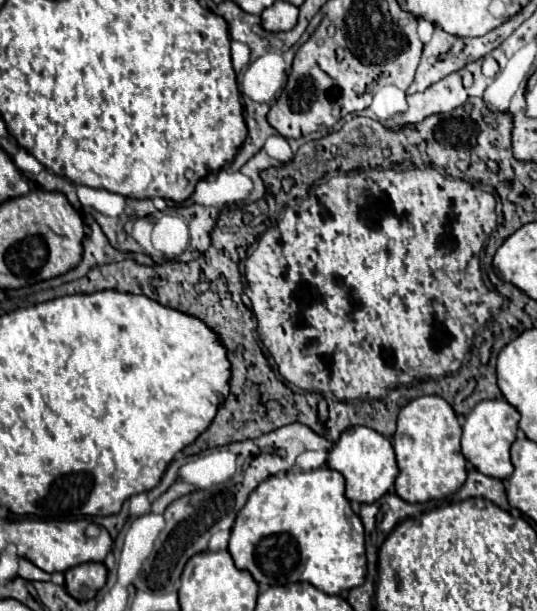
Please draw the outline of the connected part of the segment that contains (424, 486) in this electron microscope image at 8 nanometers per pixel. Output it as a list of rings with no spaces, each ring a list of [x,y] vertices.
[[[437,394],[419,396],[411,400],[397,420],[397,432],[393,436],[393,448],[399,464],[399,476],[395,480],[395,492],[405,502],[439,500],[459,490],[467,478],[467,460],[461,454],[461,424],[453,408]]]

